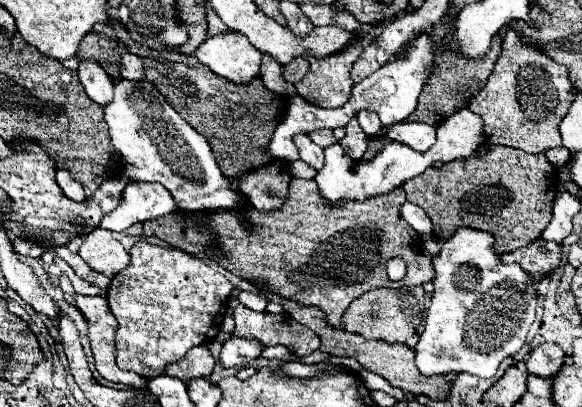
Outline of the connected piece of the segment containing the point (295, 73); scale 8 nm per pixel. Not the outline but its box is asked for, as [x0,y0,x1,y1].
[282,58,308,84]

